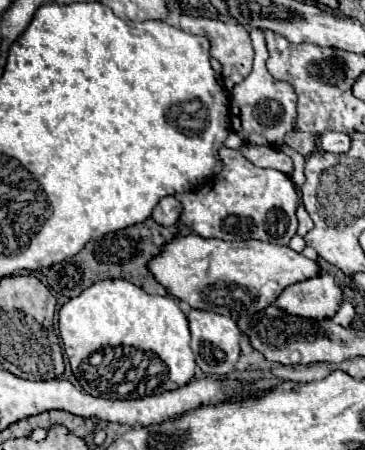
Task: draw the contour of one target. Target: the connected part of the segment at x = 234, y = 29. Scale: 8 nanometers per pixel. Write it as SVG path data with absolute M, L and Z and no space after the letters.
M182 16L180 30L188 32L188 34L198 34L198 36L206 36L210 40L210 56L216 58L222 64L222 78L224 78L224 86L230 90L234 84L242 82L252 68L252 60L254 60L254 50L252 50L252 42L250 42L250 34L242 24L230 24L230 22L222 22L222 20L212 20L212 18L200 18L200 16Z

